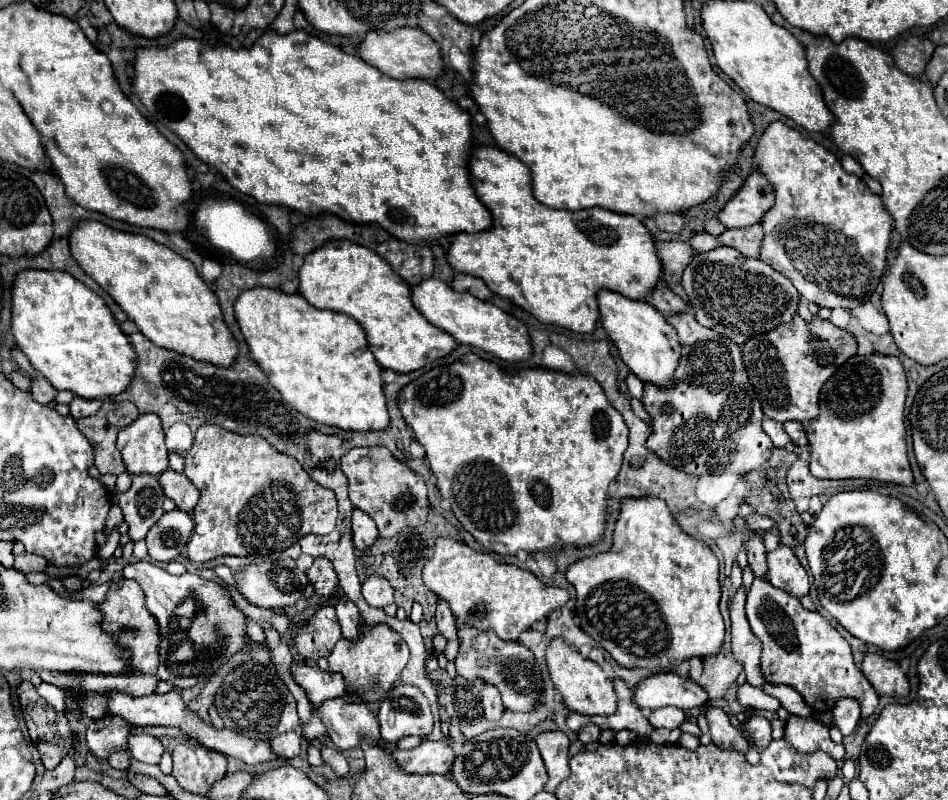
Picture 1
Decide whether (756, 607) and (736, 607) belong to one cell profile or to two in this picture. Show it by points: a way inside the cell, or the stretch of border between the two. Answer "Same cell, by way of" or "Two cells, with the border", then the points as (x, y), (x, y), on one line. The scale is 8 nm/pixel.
Two cells, with the border (748, 590), (745, 611), (753, 633), (762, 643), (760, 668), (766, 682)

